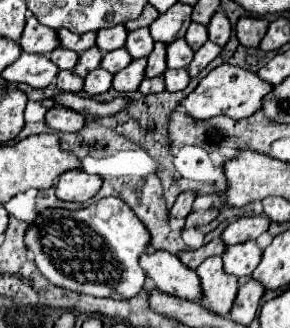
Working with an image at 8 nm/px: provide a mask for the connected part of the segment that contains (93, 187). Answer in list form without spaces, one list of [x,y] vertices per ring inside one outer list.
[[[84,170],[64,172],[56,184],[56,196],[70,202],[86,202],[100,190],[100,186],[102,178],[96,174],[88,174]]]

